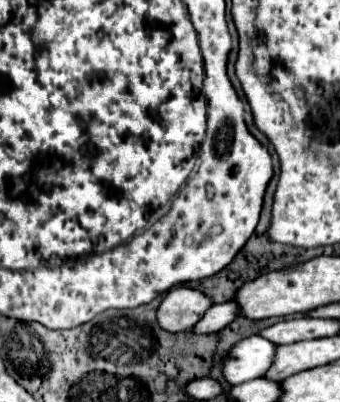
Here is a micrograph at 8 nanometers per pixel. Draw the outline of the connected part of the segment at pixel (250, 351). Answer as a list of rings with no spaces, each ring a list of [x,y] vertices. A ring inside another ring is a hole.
[[[250,335],[238,341],[226,355],[222,365],[222,375],[228,383],[244,383],[262,377],[270,367],[274,355],[274,343],[264,341],[264,337]]]

